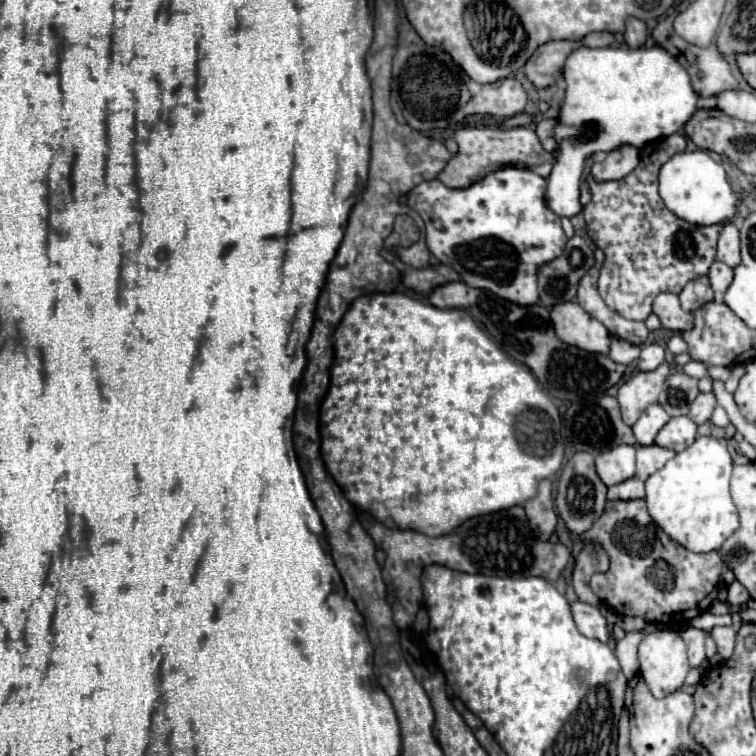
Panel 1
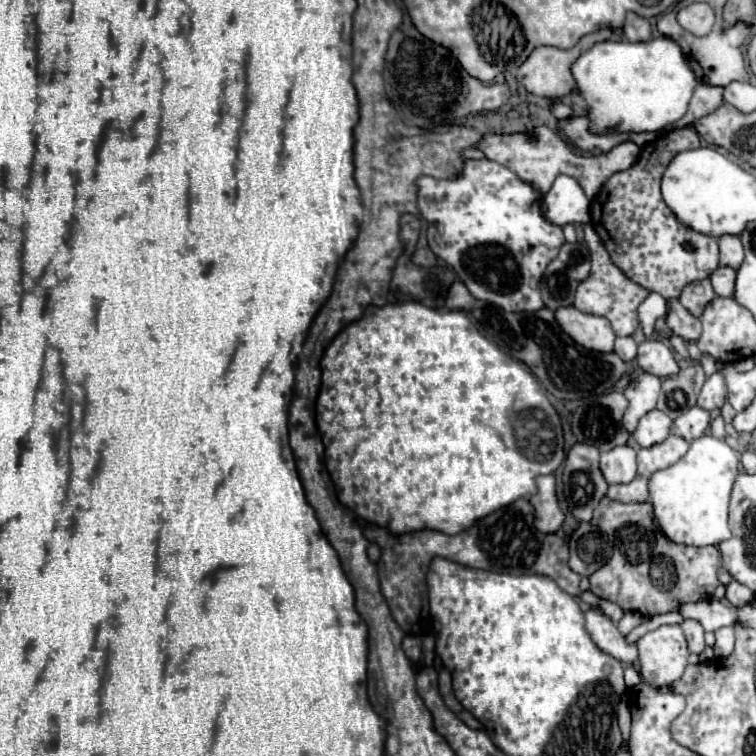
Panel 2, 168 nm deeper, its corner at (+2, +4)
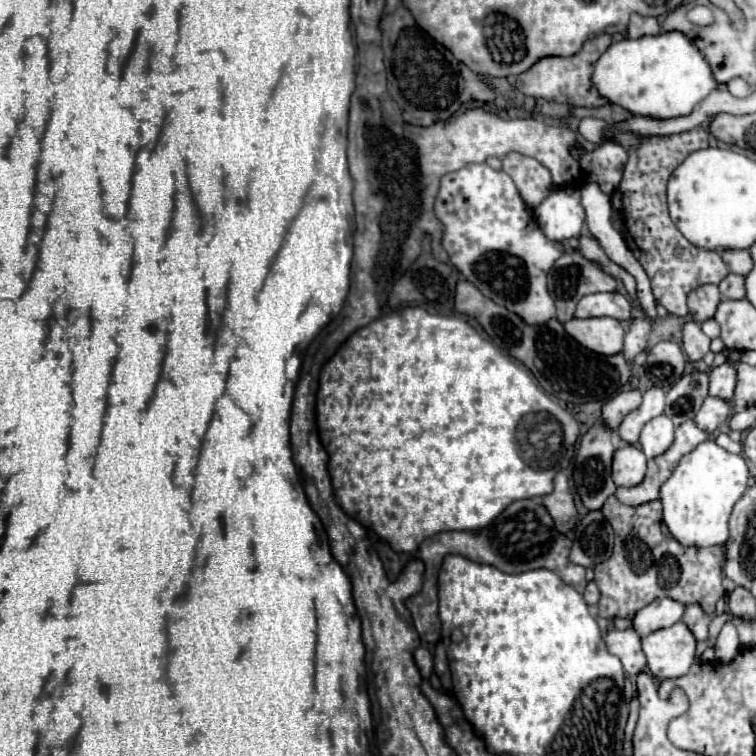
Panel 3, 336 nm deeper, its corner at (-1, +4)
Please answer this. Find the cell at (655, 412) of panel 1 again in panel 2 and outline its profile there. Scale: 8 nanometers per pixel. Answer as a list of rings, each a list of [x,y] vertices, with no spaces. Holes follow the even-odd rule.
[[[653,409],[639,421],[633,437],[641,447],[651,447],[651,445],[657,445],[669,437],[671,425],[673,425],[673,421],[663,411]]]

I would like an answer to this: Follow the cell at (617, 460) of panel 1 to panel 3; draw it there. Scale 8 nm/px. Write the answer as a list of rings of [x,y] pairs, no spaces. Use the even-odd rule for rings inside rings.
[[[622,445],[614,451],[612,477],[620,487],[634,487],[644,479],[646,457],[638,445]]]

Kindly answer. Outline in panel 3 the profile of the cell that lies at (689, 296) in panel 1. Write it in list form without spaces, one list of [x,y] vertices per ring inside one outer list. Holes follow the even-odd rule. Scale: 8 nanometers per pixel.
[[[700,285],[688,295],[688,309],[698,323],[712,319],[718,303],[720,303],[718,285]]]

